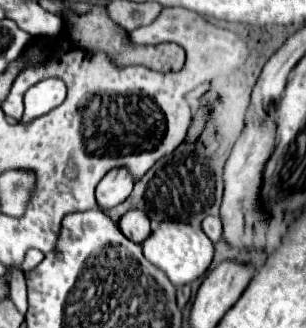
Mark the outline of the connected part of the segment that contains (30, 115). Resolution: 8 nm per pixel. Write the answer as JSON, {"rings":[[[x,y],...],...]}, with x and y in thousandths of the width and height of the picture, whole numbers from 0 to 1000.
{"rings":[[[154,238],[121,250],[82,280],[82,348],[69,372],[101,372],[121,354],[141,354],[186,329],[212,299],[212,262],[199,238]]]}

